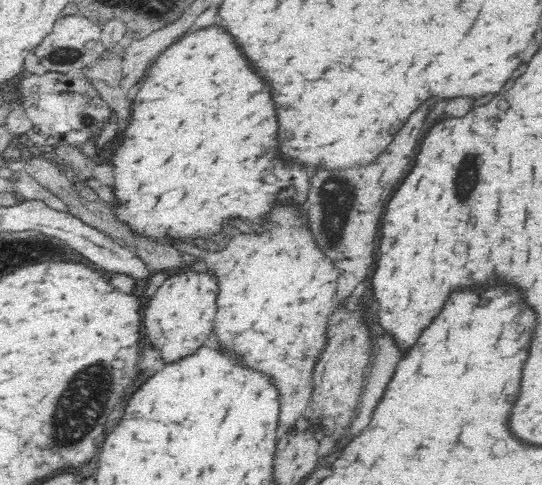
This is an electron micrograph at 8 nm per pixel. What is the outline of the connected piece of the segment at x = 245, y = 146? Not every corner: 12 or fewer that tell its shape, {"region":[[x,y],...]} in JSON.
{"region":[[215,26],[147,67],[111,213],[165,246],[303,210]]}

